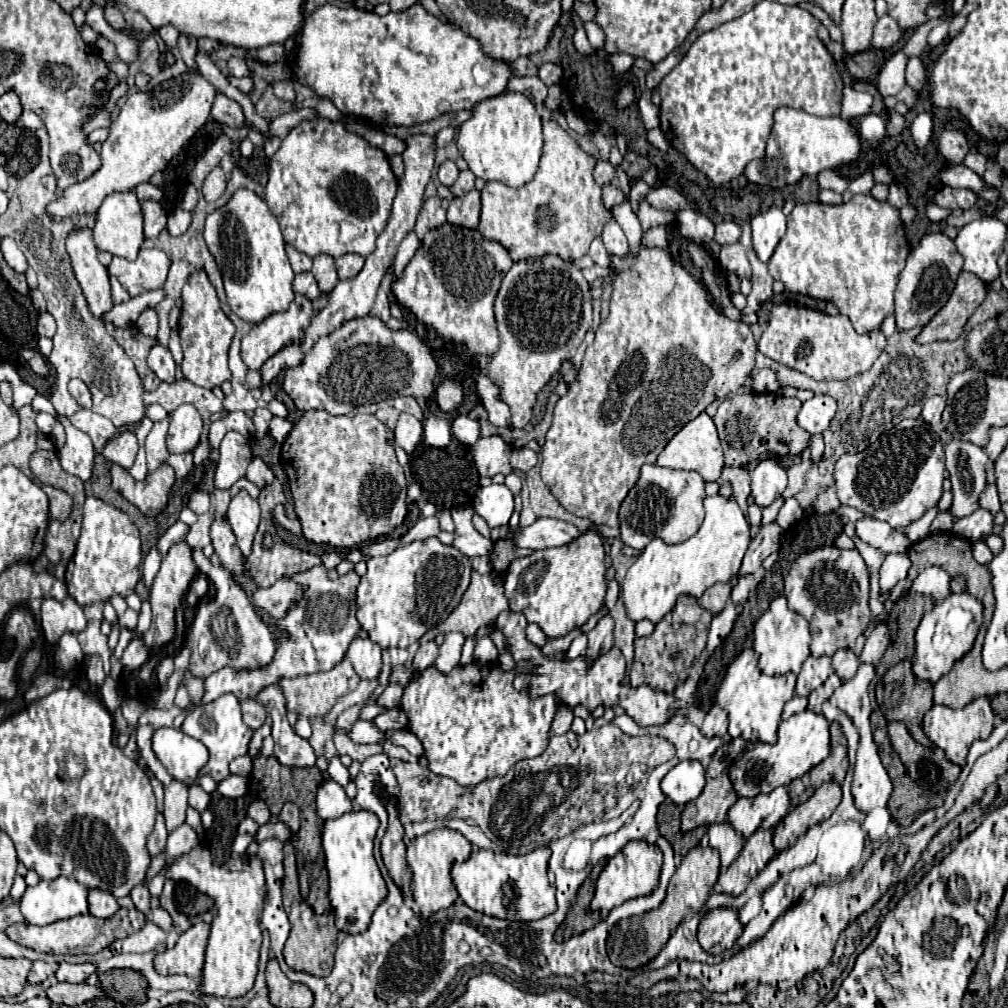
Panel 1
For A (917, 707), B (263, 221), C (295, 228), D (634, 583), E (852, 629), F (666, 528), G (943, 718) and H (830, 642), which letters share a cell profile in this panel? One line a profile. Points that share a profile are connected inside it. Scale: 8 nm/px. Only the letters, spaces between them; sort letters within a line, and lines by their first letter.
A
B
C
D
E H
F
G

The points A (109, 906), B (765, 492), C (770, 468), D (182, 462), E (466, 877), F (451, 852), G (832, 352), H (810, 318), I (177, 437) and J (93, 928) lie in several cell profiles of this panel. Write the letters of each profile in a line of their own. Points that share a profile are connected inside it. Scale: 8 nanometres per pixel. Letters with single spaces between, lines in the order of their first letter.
A
B C
D
E
F
G H
I
J

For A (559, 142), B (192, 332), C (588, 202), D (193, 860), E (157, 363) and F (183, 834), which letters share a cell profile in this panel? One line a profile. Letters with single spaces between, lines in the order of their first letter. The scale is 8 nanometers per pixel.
A C
B
D
E
F

